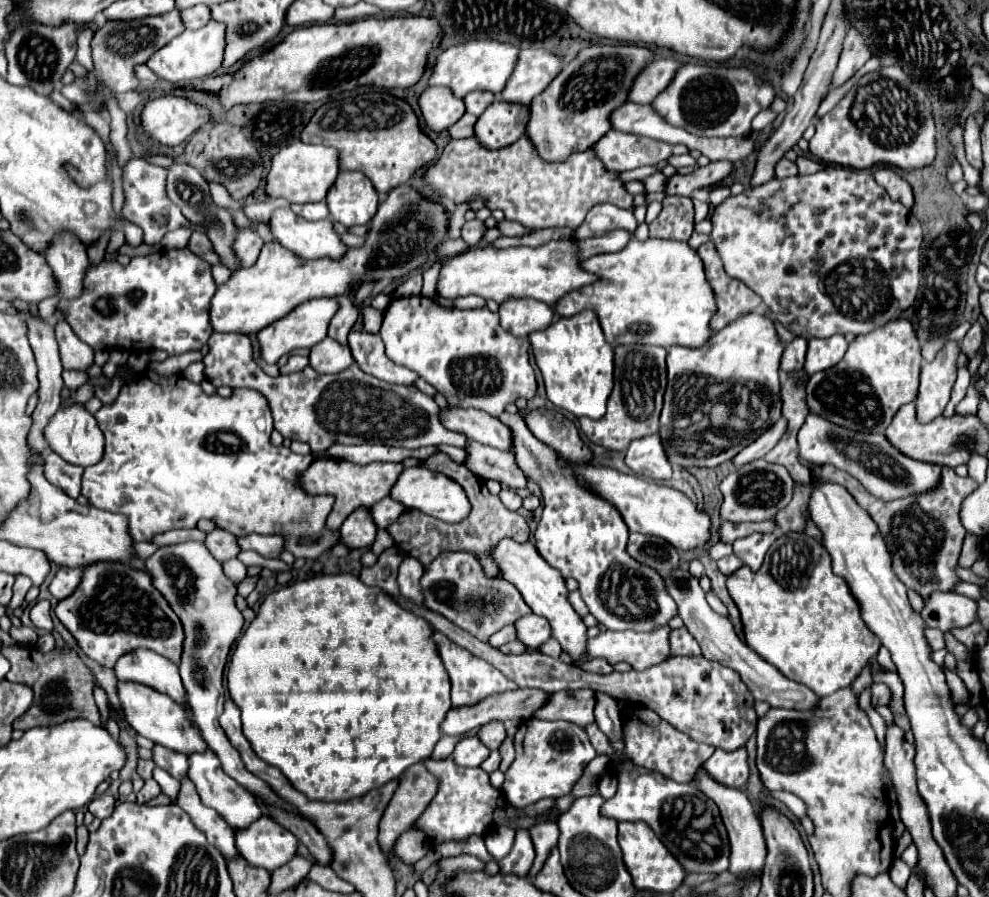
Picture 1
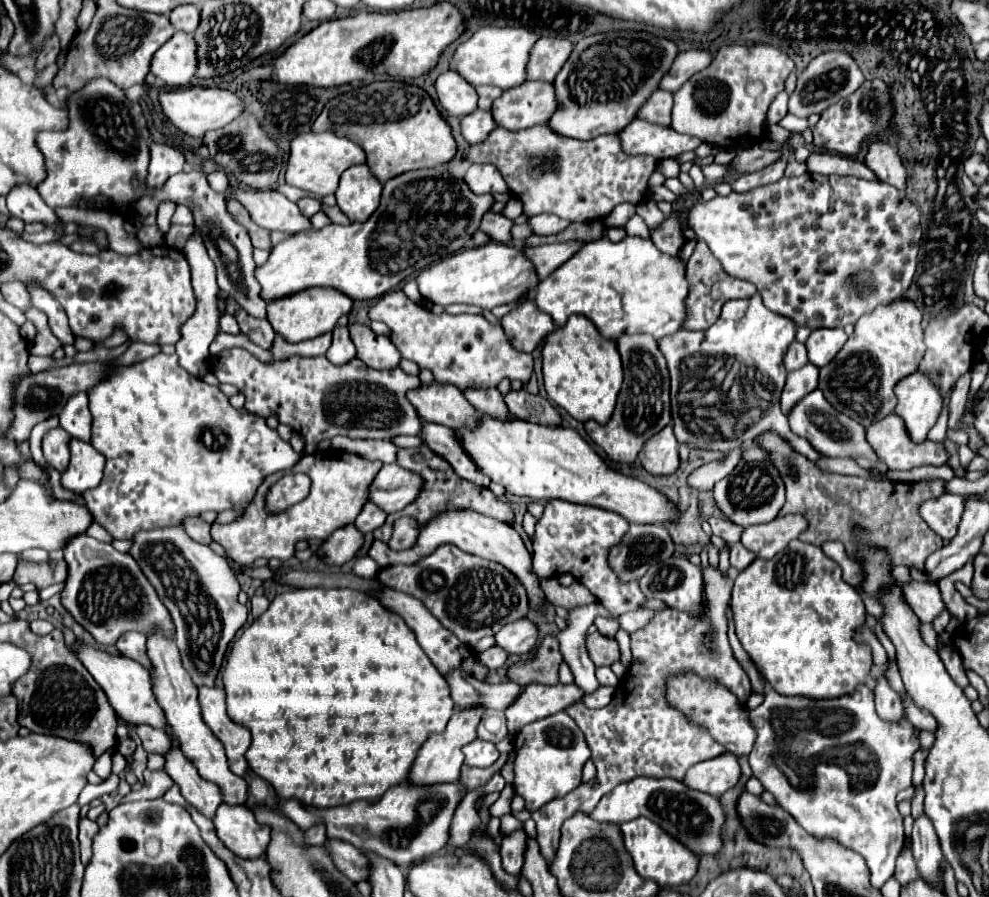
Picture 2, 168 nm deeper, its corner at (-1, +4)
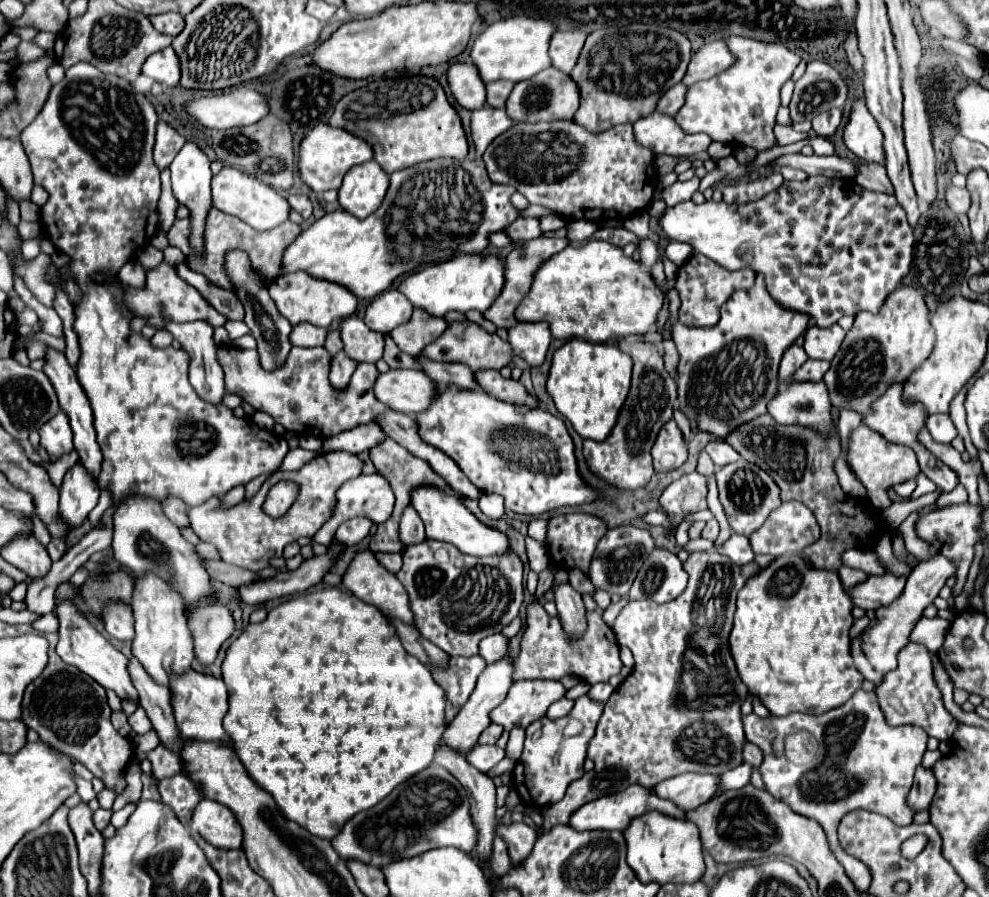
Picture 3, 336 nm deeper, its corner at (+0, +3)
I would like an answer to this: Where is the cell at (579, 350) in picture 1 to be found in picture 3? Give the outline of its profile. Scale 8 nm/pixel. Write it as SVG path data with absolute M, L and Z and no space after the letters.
M569 339L565 341L555 353L547 377L547 393L555 401L557 411L567 417L573 425L573 429L583 437L583 439L595 439L603 441L613 425L617 423L619 409L629 393L629 383L631 383L631 359L629 355L621 353L617 345L593 345L593 343L583 343L583 339Z

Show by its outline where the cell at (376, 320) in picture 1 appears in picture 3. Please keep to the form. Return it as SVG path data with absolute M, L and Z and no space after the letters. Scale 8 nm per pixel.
M415 309L413 317L407 325L401 325L389 333L389 337L397 343L397 347L413 357L417 357L417 351L425 347L425 343L431 343L445 331L447 323L441 317L435 317L427 313L425 309Z

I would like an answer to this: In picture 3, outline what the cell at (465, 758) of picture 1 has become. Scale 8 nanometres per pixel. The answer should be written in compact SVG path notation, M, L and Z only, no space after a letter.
M475 745L467 753L467 763L471 763L481 773L485 773L491 767L495 767L503 757L505 757L505 751L497 745Z

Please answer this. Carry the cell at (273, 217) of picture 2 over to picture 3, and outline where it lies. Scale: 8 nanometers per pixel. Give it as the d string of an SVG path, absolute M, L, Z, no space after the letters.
M223 167L221 173L213 177L211 187L213 187L213 207L217 207L223 213L243 219L247 225L251 225L257 231L269 231L289 219L291 207L285 197L281 197L269 185L265 185L253 177L247 177L245 173L237 171L233 167Z

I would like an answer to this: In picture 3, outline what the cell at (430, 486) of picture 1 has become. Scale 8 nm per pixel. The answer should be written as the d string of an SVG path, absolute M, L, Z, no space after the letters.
M373 473L373 475L359 475L351 481L345 483L345 487L341 487L337 491L337 507L335 507L335 513L333 517L321 527L321 531L315 533L313 541L321 543L321 545L329 545L333 541L333 535L337 531L337 527L347 521L347 519L353 519L353 517L367 517L371 519L373 523L383 523L391 517L391 511L393 511L393 505L395 505L395 495L393 495L393 489L389 487L389 481L379 475L379 473Z

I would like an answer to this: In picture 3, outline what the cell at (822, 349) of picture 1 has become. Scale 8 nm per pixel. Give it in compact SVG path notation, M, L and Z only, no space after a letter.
M811 325L805 331L805 345L803 347L811 359L831 361L843 343L843 337L845 337L845 331L839 325L831 325L825 329Z

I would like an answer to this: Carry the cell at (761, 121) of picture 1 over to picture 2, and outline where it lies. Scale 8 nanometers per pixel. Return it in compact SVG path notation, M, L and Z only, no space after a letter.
M780 92L768 110L768 124L778 124L788 114L788 94Z

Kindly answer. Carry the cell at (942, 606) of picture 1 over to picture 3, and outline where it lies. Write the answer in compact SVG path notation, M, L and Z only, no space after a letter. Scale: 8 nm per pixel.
M887 573L881 577L871 575L865 583L859 583L855 589L851 589L849 595L857 607L869 611L893 603L893 599L897 599L897 595L901 595L903 589L905 589L905 579Z

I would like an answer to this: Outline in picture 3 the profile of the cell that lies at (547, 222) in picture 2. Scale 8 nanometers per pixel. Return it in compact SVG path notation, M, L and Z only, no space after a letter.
M571 221L567 225L567 239L569 241L585 241L589 239L599 227L593 221Z

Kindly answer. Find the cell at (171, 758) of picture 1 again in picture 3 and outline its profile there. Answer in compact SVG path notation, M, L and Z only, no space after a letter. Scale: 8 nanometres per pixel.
M137 707L137 711L129 717L129 725L131 725L131 729L133 729L137 735L145 735L147 731L153 729L151 723L149 723L149 719L147 719L147 715L145 715L145 709L143 709L143 707Z

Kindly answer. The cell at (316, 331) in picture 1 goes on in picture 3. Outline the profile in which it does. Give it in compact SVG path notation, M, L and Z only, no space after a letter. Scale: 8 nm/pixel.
M303 271L277 277L269 285L269 295L275 301L279 313L285 319L289 319L289 323L293 323L293 327L297 327L301 323L311 323L315 327L329 329L333 323L339 323L345 317L351 317L357 307L357 297L349 289L339 287L337 283L313 279L311 275L305 275Z

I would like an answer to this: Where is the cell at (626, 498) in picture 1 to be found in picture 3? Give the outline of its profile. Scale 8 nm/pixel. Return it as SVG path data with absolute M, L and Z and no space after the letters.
M449 385L437 401L425 411L415 415L419 435L425 443L447 453L461 471L485 493L499 493L505 497L505 509L525 515L545 513L557 507L577 507L601 499L601 493L585 483L579 473L575 445L567 433L565 423L545 409L527 409L493 399L485 391L465 391Z

